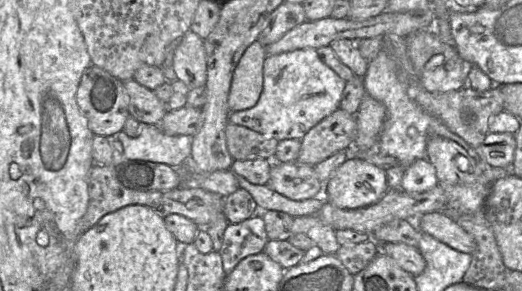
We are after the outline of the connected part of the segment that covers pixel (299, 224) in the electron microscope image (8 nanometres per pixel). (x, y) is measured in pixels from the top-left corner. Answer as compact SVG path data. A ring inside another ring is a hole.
M316 215L294 217L291 233L306 234L322 250L323 255L335 255L340 247L336 231Z

